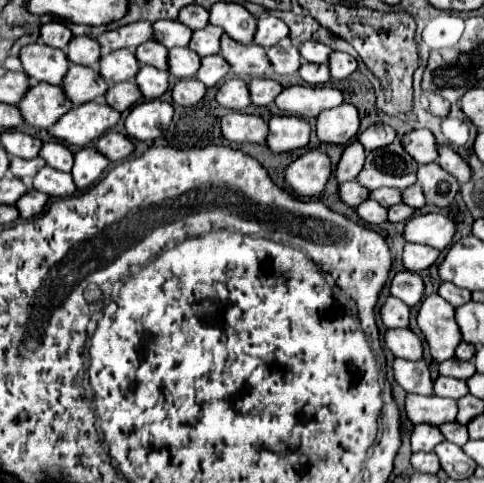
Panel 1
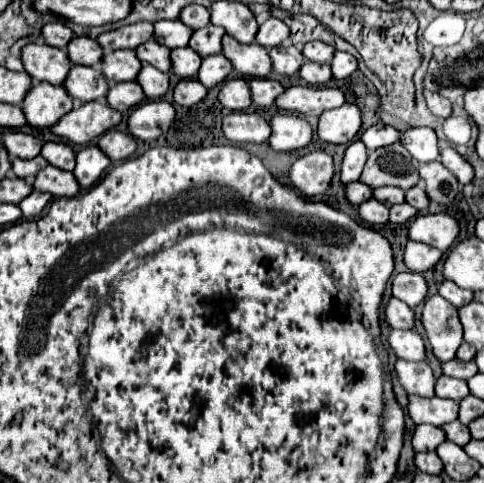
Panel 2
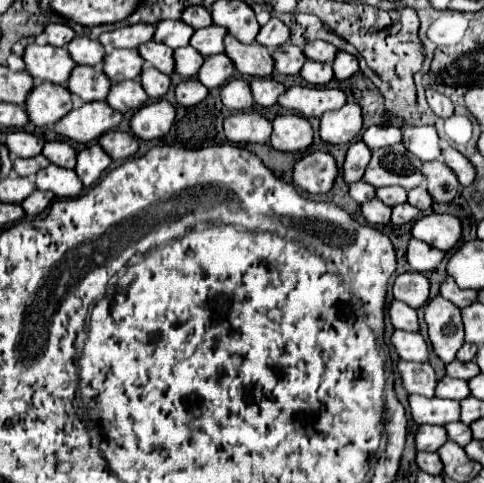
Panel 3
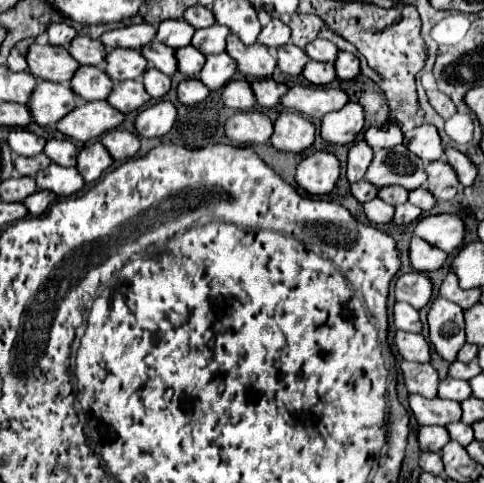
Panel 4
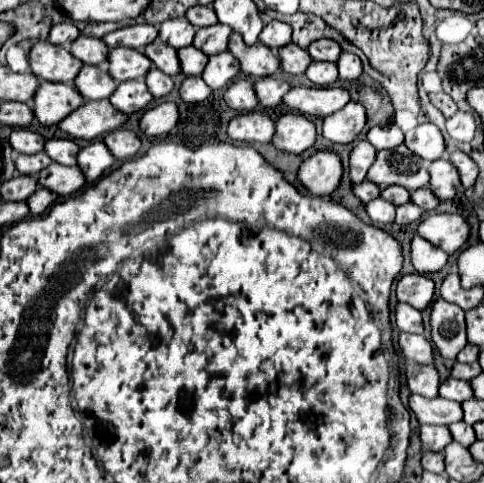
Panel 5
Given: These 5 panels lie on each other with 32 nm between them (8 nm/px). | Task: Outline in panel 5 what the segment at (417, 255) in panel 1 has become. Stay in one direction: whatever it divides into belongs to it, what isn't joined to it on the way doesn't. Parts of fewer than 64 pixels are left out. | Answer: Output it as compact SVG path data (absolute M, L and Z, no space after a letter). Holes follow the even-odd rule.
M420 236L412 238L412 254L410 256L412 256L412 264L414 264L416 272L420 272L420 274L440 272L448 262L448 254L444 254L434 244L428 244L428 240L424 240Z

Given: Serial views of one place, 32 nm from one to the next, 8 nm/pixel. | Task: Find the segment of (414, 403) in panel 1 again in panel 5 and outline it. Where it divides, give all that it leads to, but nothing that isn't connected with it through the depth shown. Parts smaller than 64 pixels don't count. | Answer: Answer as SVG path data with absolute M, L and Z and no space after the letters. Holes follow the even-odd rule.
M418 394L410 396L410 410L418 418L420 424L430 422L460 422L462 420L462 406L454 400L446 398L424 398Z

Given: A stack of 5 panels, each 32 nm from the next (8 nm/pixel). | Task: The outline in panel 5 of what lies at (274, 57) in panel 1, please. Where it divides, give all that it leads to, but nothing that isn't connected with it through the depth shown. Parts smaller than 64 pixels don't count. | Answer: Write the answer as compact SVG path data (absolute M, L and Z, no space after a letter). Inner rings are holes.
M290 42L284 48L278 50L280 54L280 62L282 62L282 70L288 74L304 74L308 64L312 62L312 58L308 56L308 50L300 48L298 44Z

